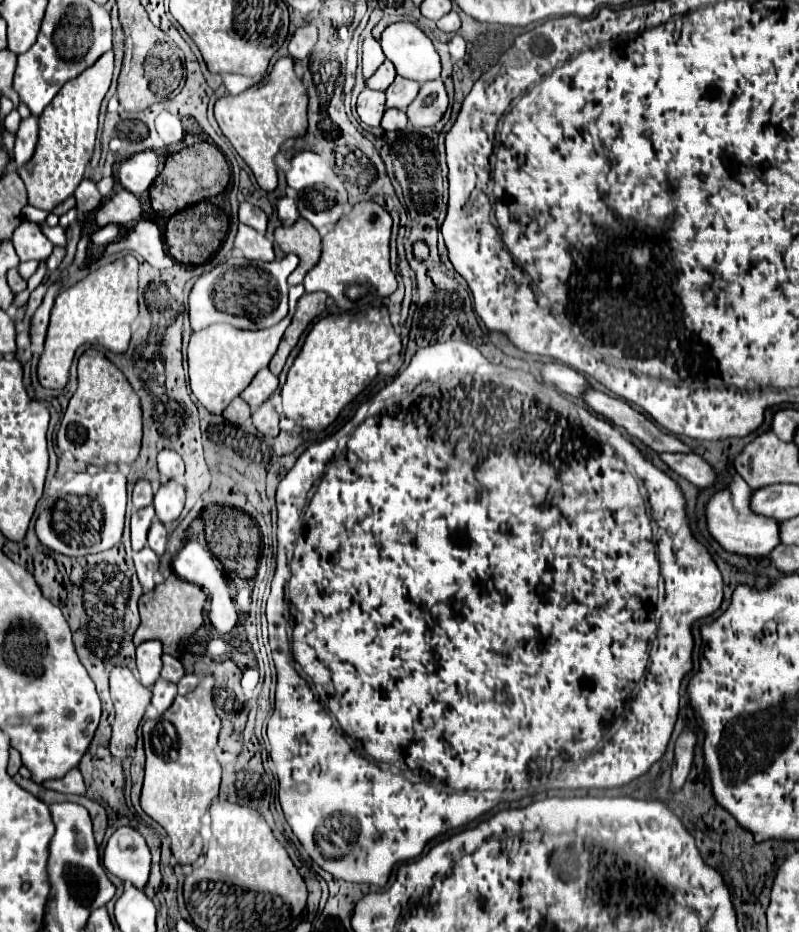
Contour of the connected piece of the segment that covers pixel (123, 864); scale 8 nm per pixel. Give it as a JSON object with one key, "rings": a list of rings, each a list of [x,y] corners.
{"rings":[[[119,827],[105,845],[103,865],[121,881],[143,889],[151,871],[151,853],[141,833],[133,827]]]}

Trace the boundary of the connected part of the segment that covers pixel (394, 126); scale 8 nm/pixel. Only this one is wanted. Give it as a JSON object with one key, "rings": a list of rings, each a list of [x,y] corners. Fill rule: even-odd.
{"rings":[[[386,108],[381,120],[381,127],[386,131],[403,131],[408,125],[406,112],[397,108]]]}

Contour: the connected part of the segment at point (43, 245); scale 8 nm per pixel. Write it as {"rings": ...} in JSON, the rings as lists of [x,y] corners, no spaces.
{"rings":[[[28,220],[22,221],[14,231],[12,243],[21,261],[41,261],[53,251],[53,243],[49,243],[49,239],[41,233],[39,225]]]}

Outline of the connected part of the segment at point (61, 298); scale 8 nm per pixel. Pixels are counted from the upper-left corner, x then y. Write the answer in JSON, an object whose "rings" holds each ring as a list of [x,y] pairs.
{"rings":[[[127,255],[83,277],[73,287],[61,291],[51,311],[45,351],[39,361],[39,383],[47,389],[63,389],[69,367],[81,345],[101,345],[113,353],[125,353],[131,339],[131,323],[137,317],[137,259]]]}

